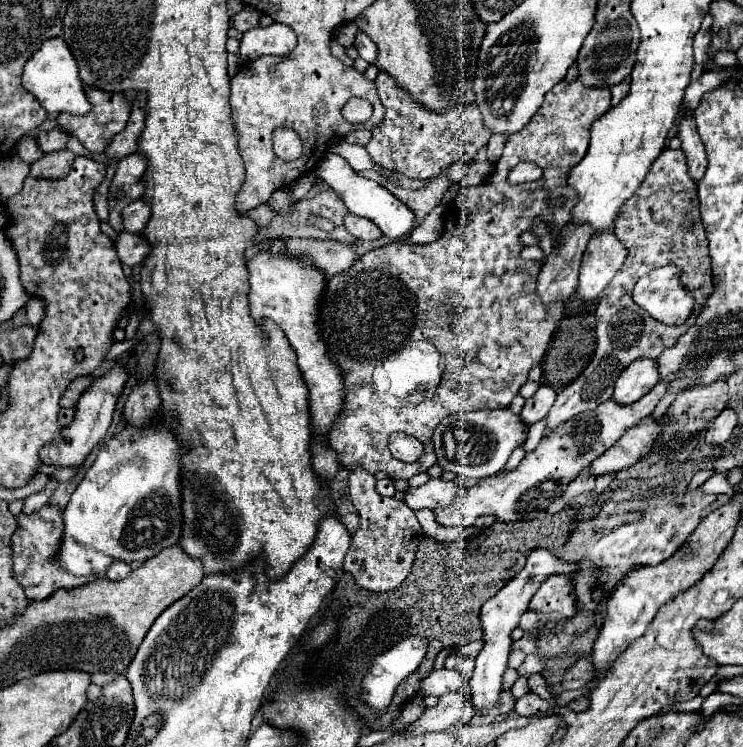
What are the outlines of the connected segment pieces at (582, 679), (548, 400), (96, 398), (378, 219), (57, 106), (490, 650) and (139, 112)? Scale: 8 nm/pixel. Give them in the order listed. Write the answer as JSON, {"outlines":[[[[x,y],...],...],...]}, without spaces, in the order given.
{"outlines":[[[[583,656],[563,674],[561,688],[563,690],[579,690],[589,682],[589,678],[593,678],[593,666],[591,666],[589,658]]],[[[541,386],[541,388],[525,402],[525,406],[523,406],[523,410],[521,410],[523,422],[525,422],[527,426],[531,426],[531,424],[535,424],[537,420],[541,420],[543,416],[547,416],[549,408],[551,408],[553,402],[555,402],[555,396],[557,396],[557,394],[555,394],[553,388]]],[[[115,366],[105,376],[97,378],[93,382],[93,386],[79,398],[77,408],[75,408],[77,416],[75,416],[73,424],[67,426],[67,430],[63,430],[63,434],[57,436],[47,448],[45,446],[41,448],[41,460],[45,464],[57,464],[57,466],[81,466],[83,460],[89,456],[89,452],[105,438],[105,434],[111,426],[117,398],[121,394],[125,382],[127,382],[127,372],[121,366]]],[[[333,152],[325,154],[321,164],[315,168],[315,174],[333,188],[333,192],[343,200],[343,204],[349,208],[349,212],[373,220],[381,228],[383,236],[387,236],[391,242],[405,240],[411,234],[411,230],[415,228],[415,212],[409,206],[405,206],[399,198],[395,198],[381,184],[367,180],[367,178],[359,176],[357,172],[353,172],[349,162],[345,158],[341,158],[339,154],[333,154]]],[[[49,38],[25,64],[23,70],[23,86],[29,90],[39,104],[51,114],[51,112],[69,112],[69,114],[87,114],[89,102],[83,92],[83,84],[77,74],[77,62],[73,62],[73,56],[69,54],[69,48],[65,46],[63,38]]],[[[536,549],[531,556],[527,556],[527,564],[525,568],[513,576],[491,600],[487,600],[481,608],[481,620],[483,620],[483,650],[479,652],[477,660],[475,660],[475,670],[473,670],[473,678],[471,678],[471,692],[473,692],[473,706],[475,710],[481,712],[481,716],[491,710],[493,706],[497,706],[499,696],[501,696],[501,684],[503,684],[503,674],[507,670],[507,658],[511,652],[511,632],[519,626],[521,616],[527,612],[529,608],[529,600],[531,596],[537,592],[537,588],[553,574],[563,574],[567,578],[573,578],[576,571],[575,563],[567,563],[559,560],[545,549]]],[[[137,94],[135,102],[133,102],[131,118],[129,118],[125,130],[119,132],[113,138],[113,142],[107,146],[107,150],[105,150],[107,160],[109,162],[111,160],[117,160],[119,162],[121,158],[133,154],[137,150],[137,138],[139,138],[143,126],[145,126],[145,96],[143,94]]]]}

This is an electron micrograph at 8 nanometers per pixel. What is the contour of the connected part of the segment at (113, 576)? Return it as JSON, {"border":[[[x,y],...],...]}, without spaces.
{"border":[[[115,562],[115,564],[109,568],[107,578],[109,578],[109,580],[123,580],[123,578],[129,576],[129,574],[131,574],[131,566],[129,566],[129,564],[125,564],[125,562]]]}

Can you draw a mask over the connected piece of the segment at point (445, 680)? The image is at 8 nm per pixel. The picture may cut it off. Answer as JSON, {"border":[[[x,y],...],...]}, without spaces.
{"border":[[[433,670],[423,682],[421,682],[421,688],[419,688],[419,694],[421,696],[441,696],[441,694],[447,694],[447,692],[453,692],[453,690],[461,690],[463,686],[463,678],[457,670]]]}

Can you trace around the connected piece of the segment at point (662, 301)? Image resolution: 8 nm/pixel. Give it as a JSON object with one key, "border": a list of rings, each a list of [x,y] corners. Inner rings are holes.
{"border":[[[663,266],[647,272],[633,288],[633,300],[665,324],[683,324],[693,310],[693,296],[679,282],[679,268]]]}

